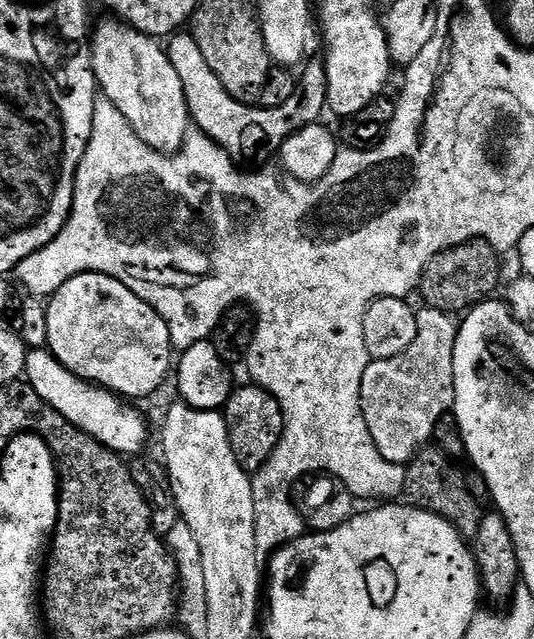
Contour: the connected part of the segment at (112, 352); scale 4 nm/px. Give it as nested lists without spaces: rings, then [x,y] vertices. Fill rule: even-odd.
[[[79,273],[73,279],[69,279],[63,286],[53,294],[47,301],[47,314],[49,315],[49,339],[47,340],[47,349],[57,358],[74,377],[80,377],[83,381],[90,381],[92,385],[98,385],[101,389],[110,389],[112,393],[124,398],[130,397],[151,397],[163,385],[163,380],[170,378],[173,373],[173,346],[171,336],[169,335],[169,327],[165,323],[165,319],[161,319],[161,315],[157,315],[157,311],[153,311],[153,307],[149,307],[149,303],[145,303],[137,295],[133,295],[133,291],[129,291],[129,287],[125,287],[125,283],[121,283],[112,277],[106,277],[103,273]]]

